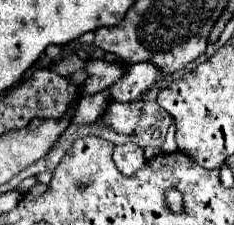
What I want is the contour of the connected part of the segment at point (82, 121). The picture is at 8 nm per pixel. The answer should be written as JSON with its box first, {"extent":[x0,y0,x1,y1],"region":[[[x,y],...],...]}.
{"extent":[70,91,110,127],"region":[[[104,91],[102,95],[96,93],[96,95],[90,95],[90,97],[82,97],[74,109],[74,115],[70,119],[70,125],[76,125],[76,127],[82,127],[82,125],[88,125],[88,123],[94,123],[104,111],[106,111],[106,105],[110,103],[110,95]]]}

